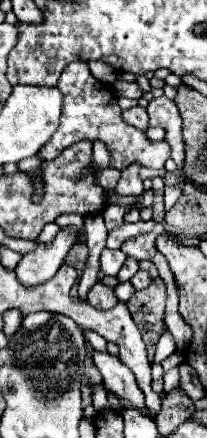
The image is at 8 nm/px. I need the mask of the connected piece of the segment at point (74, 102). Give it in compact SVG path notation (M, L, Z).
M71 62L59 80L59 90L65 94L63 100L63 112L61 112L61 124L59 130L55 132L55 136L43 146L43 152L39 152L39 156L43 160L51 160L57 158L65 148L69 148L71 144L79 142L79 140L101 140L107 144L109 154L111 154L111 166L122 170L133 162L139 162L141 166L147 168L155 168L161 170L165 160L169 158L169 144L165 140L161 142L149 142L143 130L131 128L129 124L125 124L121 120L121 108L117 104L115 94L101 84L99 80L95 80L87 68L85 62Z

